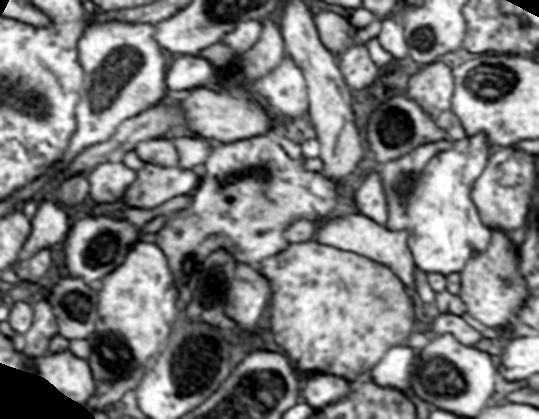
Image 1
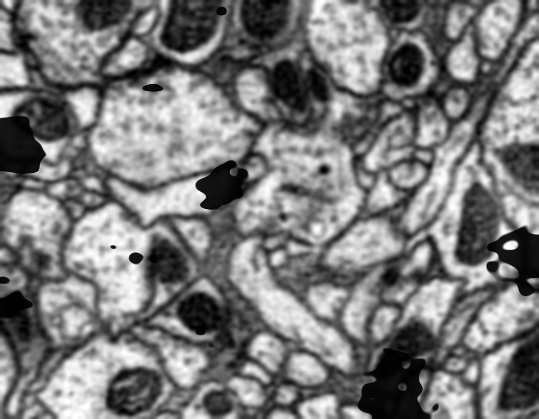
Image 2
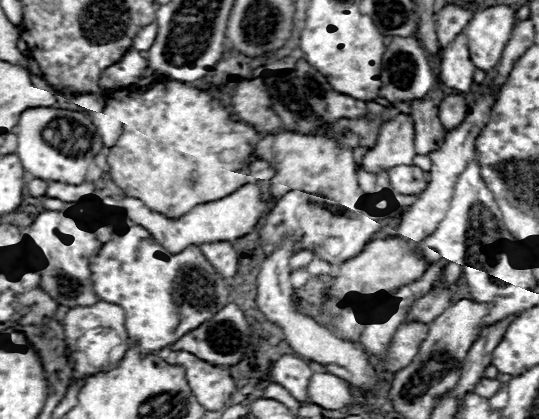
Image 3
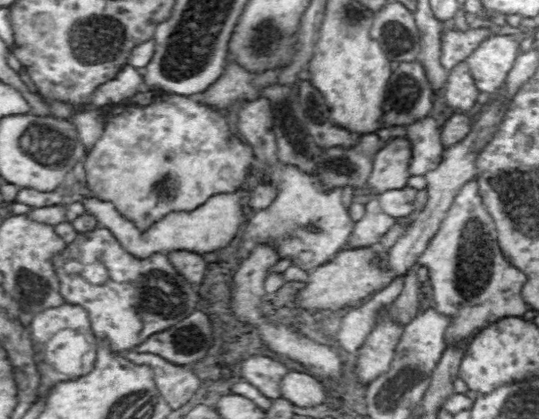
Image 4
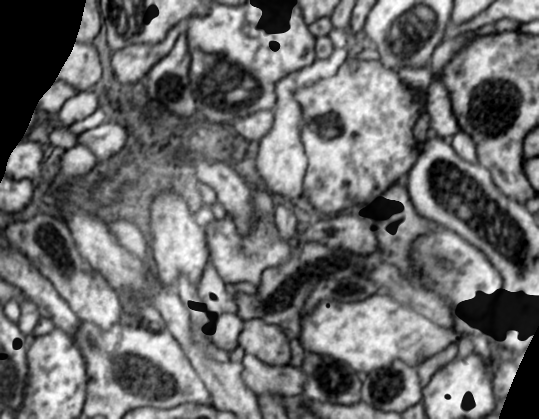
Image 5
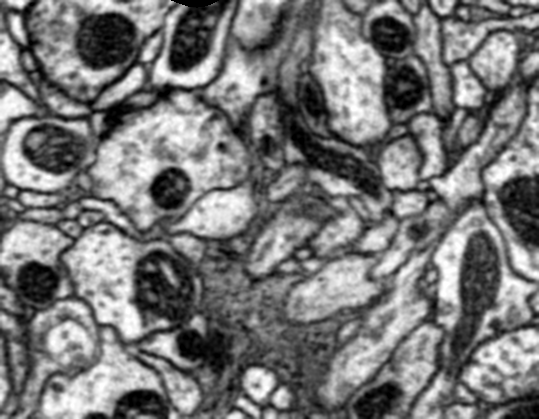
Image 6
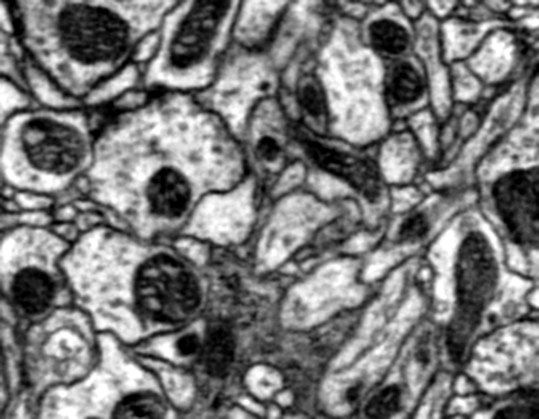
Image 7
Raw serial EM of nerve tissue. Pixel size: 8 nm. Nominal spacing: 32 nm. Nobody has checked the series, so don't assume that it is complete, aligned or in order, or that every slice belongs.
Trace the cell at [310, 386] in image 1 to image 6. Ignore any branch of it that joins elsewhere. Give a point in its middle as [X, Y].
[134, 80]

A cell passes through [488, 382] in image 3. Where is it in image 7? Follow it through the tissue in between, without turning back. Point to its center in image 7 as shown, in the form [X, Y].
[458, 405]

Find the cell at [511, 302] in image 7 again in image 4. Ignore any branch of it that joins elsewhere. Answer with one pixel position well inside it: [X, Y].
[470, 280]

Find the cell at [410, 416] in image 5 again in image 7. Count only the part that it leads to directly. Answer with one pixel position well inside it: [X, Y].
[413, 6]

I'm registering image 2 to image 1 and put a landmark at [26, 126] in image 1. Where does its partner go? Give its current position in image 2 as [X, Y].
[525, 139]

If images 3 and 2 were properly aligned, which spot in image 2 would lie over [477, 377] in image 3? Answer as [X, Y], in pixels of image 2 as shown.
[450, 356]

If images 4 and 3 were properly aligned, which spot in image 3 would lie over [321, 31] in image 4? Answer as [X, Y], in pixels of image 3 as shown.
[310, 10]

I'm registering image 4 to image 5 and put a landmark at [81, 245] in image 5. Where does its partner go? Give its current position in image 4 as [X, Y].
[381, 370]

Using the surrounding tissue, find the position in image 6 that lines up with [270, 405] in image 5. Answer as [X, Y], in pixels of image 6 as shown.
[458, 139]

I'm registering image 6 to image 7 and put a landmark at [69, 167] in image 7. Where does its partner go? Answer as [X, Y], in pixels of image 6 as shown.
[72, 168]

